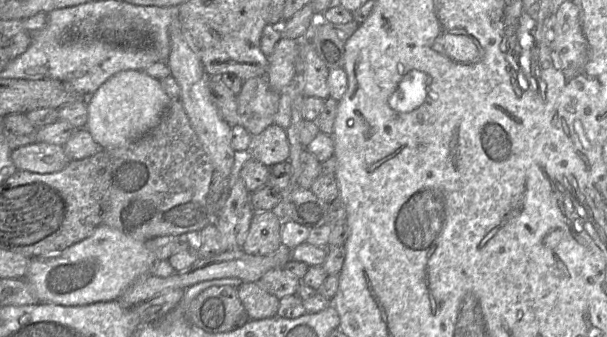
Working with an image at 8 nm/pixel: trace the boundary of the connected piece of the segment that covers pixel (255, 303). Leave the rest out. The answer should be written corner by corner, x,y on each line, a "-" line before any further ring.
243,283
237,289
250,320
263,320
277,316
280,299
268,293
257,283

